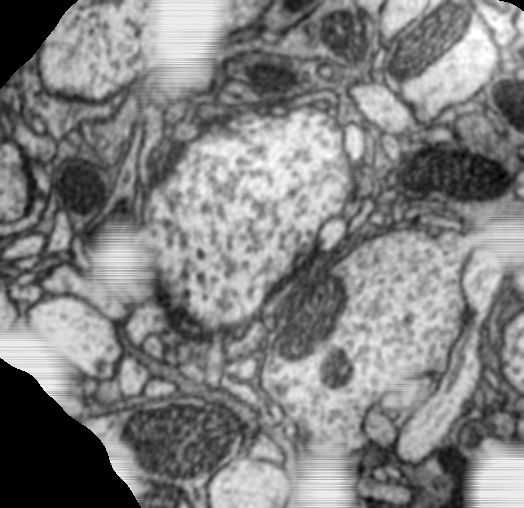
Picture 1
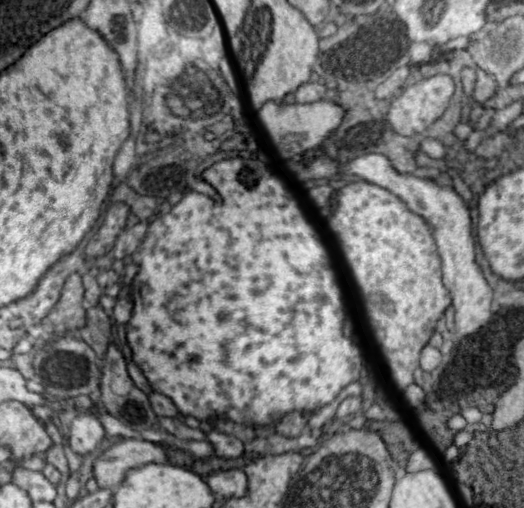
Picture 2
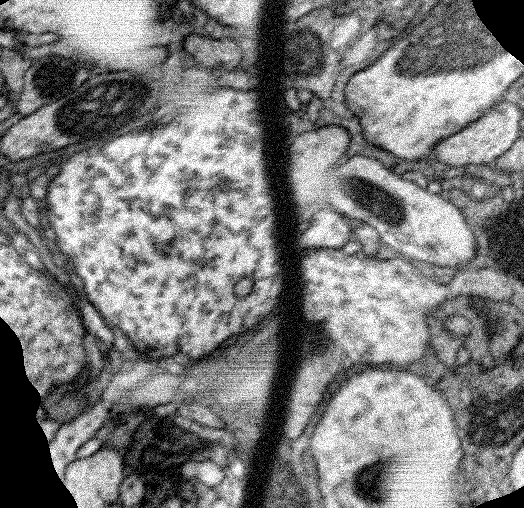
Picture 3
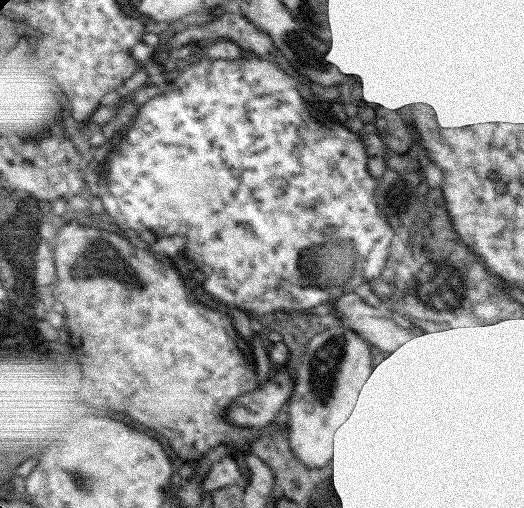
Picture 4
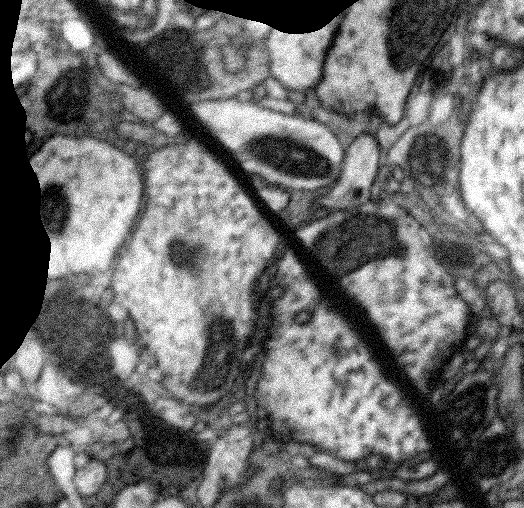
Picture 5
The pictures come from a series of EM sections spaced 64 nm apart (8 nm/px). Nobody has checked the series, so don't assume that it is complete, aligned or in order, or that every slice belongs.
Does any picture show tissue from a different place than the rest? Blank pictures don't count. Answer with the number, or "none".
none

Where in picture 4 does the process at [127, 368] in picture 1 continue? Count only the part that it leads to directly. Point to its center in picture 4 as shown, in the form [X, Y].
[147, 44]

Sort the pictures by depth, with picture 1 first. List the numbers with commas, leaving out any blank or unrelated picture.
1, 2, 4, 5, 3

